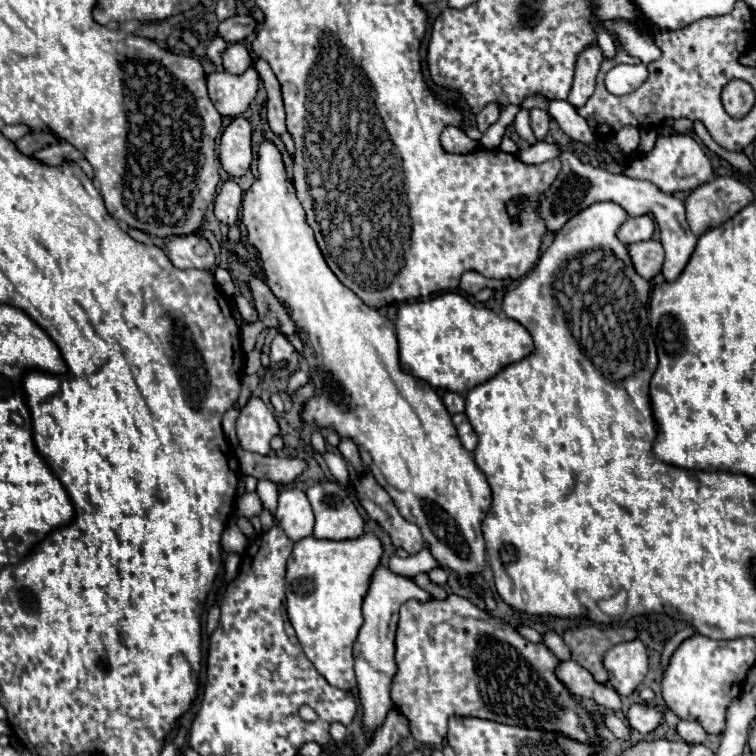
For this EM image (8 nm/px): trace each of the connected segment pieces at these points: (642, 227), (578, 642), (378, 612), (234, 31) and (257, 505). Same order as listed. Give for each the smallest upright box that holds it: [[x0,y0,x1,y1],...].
[[618,216,654,246],[562,626,636,684],[354,564,432,742],[218,16,256,44],[236,492,262,518]]

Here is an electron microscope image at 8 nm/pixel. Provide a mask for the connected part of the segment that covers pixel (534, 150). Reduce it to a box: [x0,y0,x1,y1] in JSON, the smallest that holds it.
[516,142,558,164]

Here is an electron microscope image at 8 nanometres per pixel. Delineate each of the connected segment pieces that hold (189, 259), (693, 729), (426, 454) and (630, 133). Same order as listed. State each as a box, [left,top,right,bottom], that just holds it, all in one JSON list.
[[166,234,216,270],[676,720,706,744],[242,140,492,578],[616,126,640,154]]

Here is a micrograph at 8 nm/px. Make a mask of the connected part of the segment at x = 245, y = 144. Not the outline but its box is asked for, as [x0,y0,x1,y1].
[218,116,252,178]

